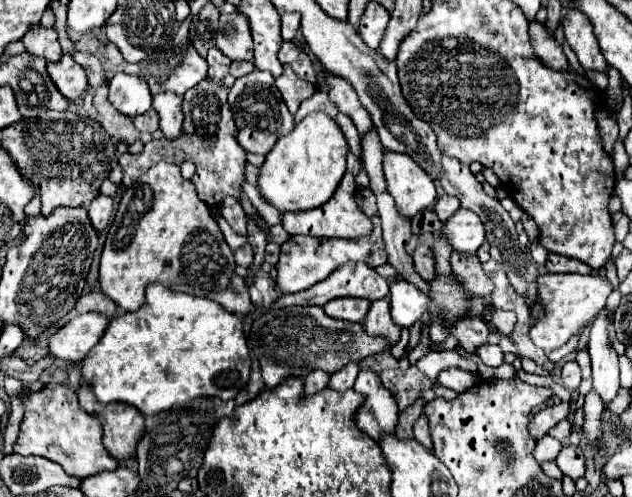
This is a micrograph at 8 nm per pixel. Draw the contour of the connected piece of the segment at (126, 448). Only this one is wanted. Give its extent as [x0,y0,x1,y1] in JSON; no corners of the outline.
[77,386,143,464]

